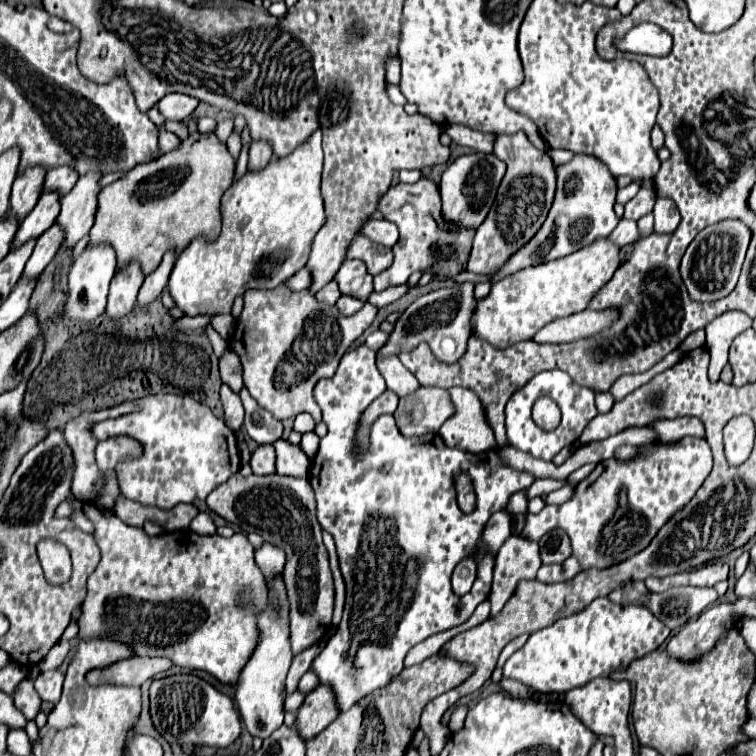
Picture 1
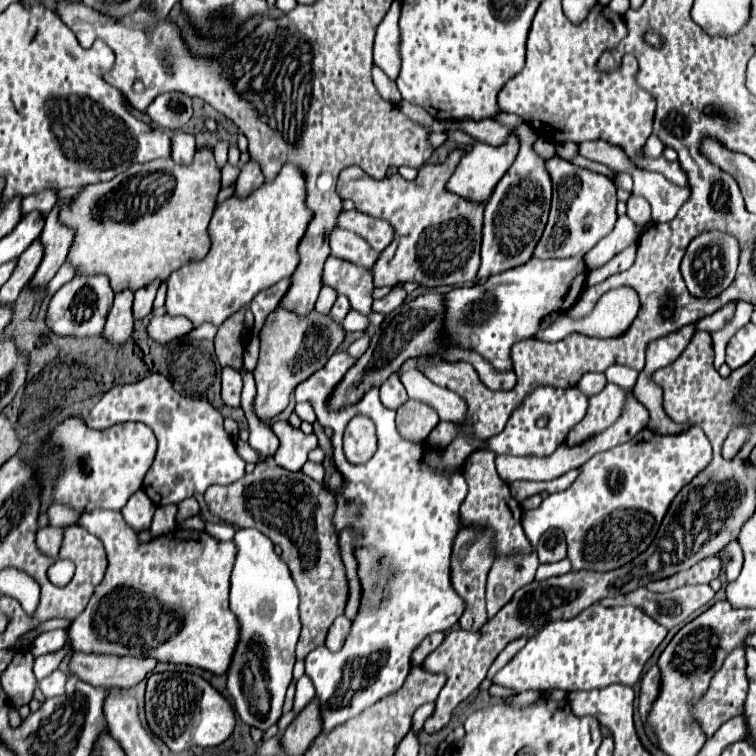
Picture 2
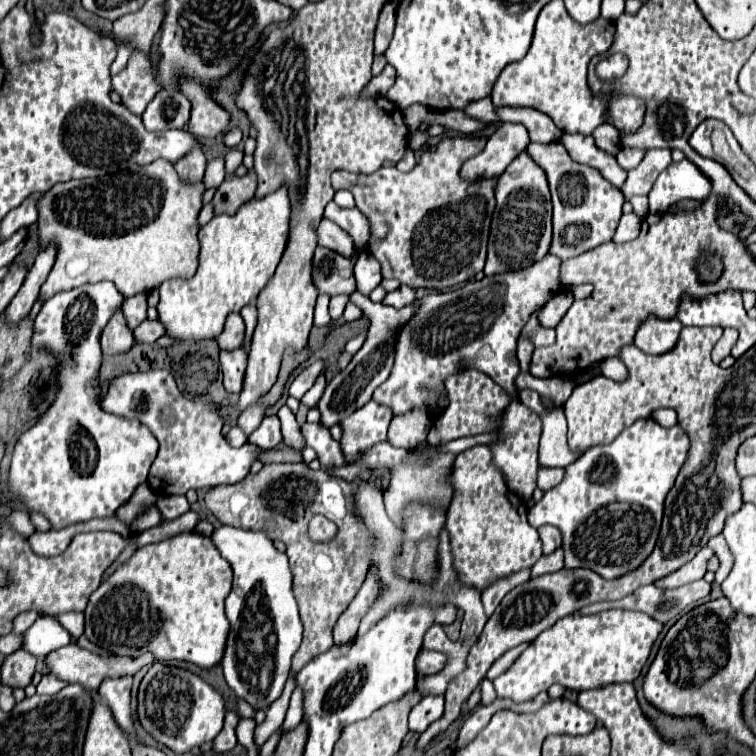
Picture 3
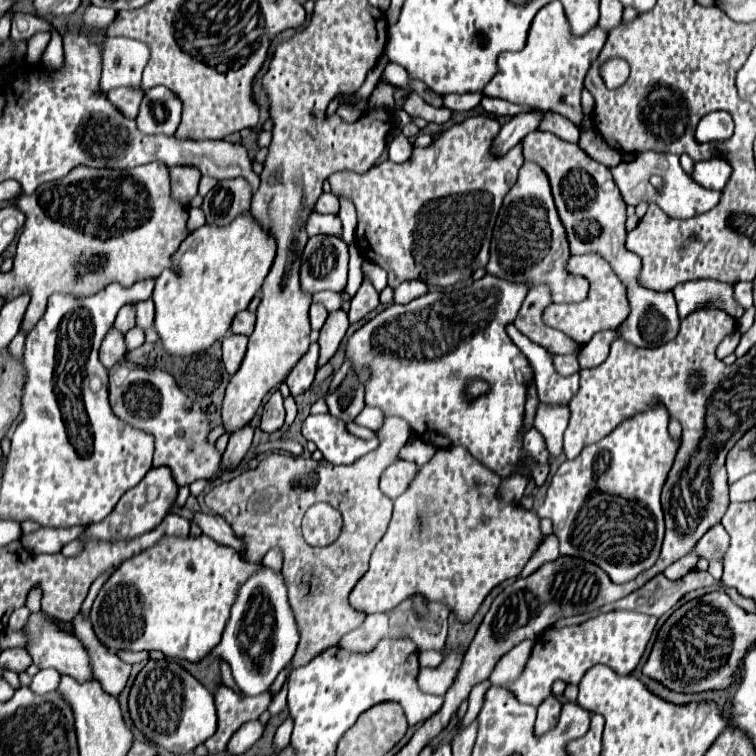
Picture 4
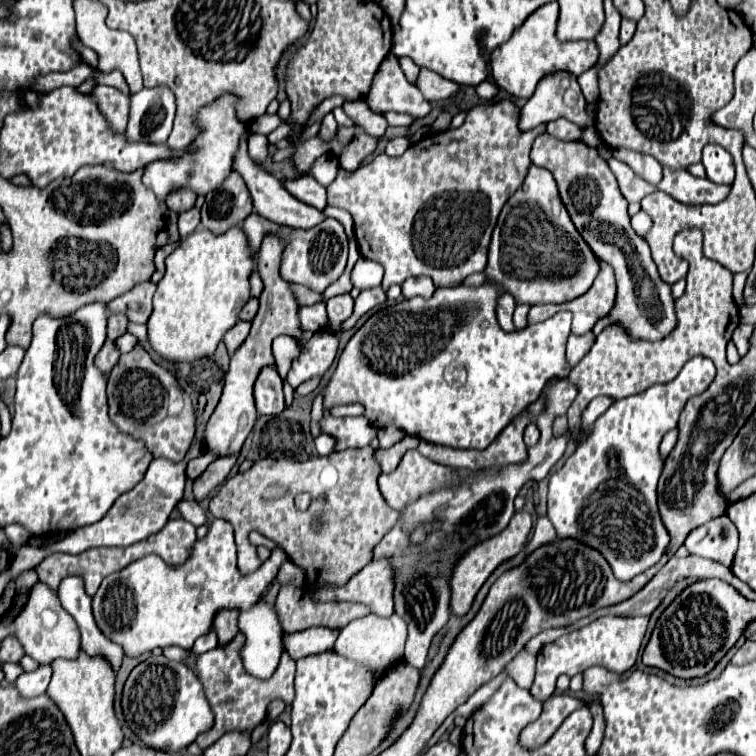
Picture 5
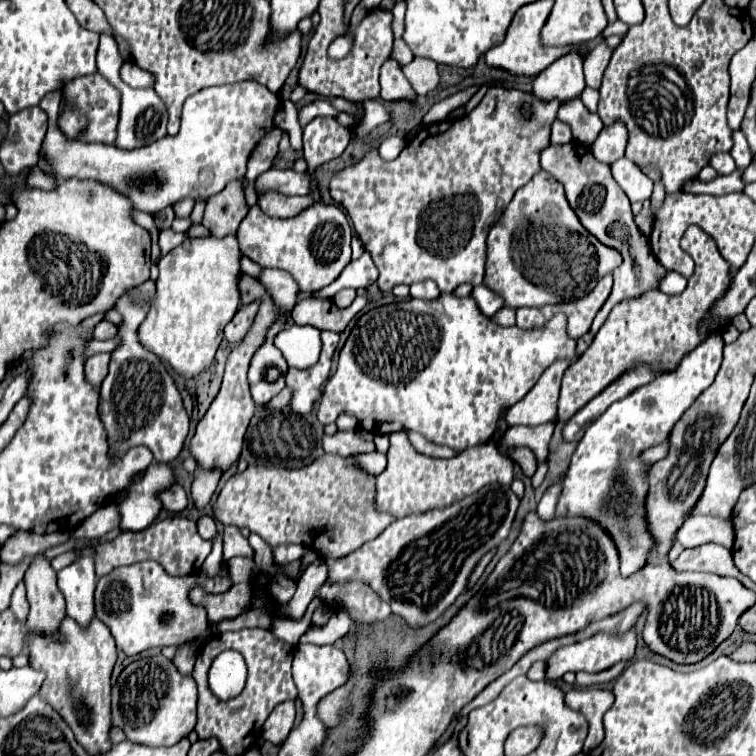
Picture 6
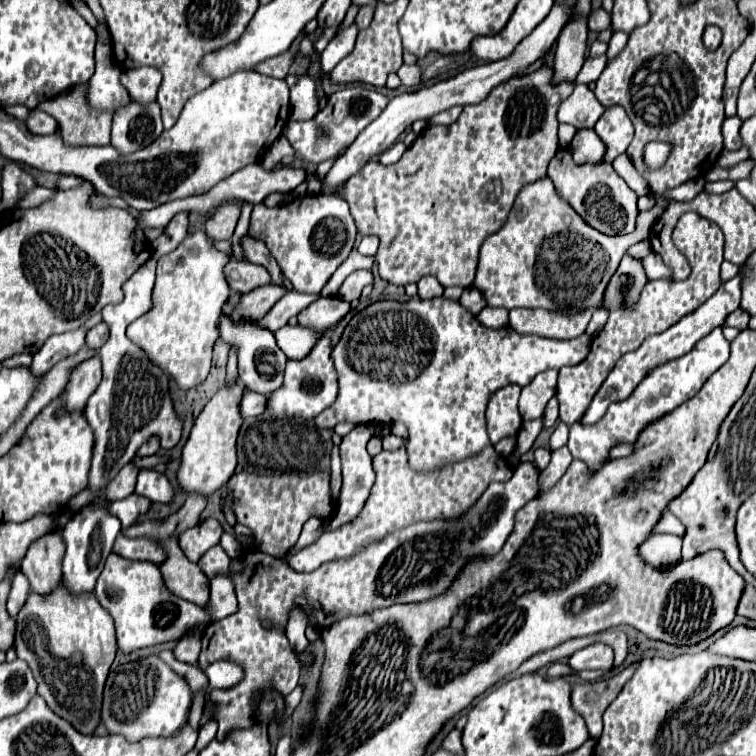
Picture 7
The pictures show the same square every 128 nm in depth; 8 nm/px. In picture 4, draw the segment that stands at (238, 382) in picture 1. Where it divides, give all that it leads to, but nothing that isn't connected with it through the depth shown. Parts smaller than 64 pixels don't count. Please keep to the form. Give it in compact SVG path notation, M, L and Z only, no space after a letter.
M248 310L238 312L238 314L234 316L234 322L232 322L230 332L250 336L250 334L252 334L252 330L254 330L254 320L256 320L256 316L254 316L252 312L248 312Z

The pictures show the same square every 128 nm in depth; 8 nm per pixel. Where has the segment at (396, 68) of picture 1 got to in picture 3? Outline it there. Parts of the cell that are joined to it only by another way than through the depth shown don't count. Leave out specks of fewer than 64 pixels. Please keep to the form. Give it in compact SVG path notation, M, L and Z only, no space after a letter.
M386 64L384 70L372 78L372 82L366 86L366 94L368 96L386 96L386 90L394 84L394 78L396 78L396 70Z

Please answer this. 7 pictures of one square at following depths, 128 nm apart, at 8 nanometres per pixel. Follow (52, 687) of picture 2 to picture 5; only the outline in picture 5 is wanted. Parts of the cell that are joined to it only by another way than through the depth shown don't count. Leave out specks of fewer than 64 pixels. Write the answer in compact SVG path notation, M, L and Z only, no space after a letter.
M40 666L34 672L24 672L18 680L16 680L16 688L20 690L20 694L24 698L32 698L38 694L44 694L48 684L52 678L52 668L50 666Z

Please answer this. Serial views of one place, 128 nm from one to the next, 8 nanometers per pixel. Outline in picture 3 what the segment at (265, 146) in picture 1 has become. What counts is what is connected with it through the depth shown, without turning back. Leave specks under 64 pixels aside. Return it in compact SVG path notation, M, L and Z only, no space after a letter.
M248 170L242 178L232 176L230 180L224 180L212 198L214 214L234 214L244 202L254 198L256 186L258 182L254 170Z

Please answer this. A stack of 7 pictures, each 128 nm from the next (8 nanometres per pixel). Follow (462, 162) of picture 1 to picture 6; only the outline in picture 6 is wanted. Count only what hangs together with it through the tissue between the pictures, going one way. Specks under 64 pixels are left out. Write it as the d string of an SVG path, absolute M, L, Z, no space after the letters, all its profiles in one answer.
M572 52L536 76L532 94L542 102L550 102L554 98L560 102L570 102L580 98L584 88L586 82L582 74L582 58Z

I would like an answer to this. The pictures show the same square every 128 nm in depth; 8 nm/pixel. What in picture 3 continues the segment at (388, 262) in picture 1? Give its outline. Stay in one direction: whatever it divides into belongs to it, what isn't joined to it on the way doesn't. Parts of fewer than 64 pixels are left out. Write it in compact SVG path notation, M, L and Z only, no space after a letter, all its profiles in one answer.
M322 220L320 228L316 230L318 234L318 244L324 248L330 248L346 258L356 254L356 246L352 242L352 236L348 236L348 232L344 232L340 226L336 226L332 220Z

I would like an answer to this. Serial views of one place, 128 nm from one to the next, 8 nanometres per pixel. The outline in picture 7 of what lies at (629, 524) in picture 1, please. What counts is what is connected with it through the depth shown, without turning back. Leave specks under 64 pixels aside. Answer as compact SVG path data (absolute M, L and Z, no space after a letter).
M714 328L708 336L704 336L700 342L696 342L696 346L688 354L684 354L682 358L672 360L672 362L656 368L656 372L648 374L626 400L610 404L608 412L596 424L584 426L584 424L576 422L570 428L570 440L568 440L568 448L572 452L572 456L582 460L588 466L588 470L594 474L596 470L600 470L602 464L606 464L610 460L610 450L616 444L620 444L620 442L634 444L638 434L644 428L648 428L652 422L660 420L662 416L670 414L680 404L690 400L704 386L704 382L728 360L728 356L730 356L730 342L722 336L722 328Z

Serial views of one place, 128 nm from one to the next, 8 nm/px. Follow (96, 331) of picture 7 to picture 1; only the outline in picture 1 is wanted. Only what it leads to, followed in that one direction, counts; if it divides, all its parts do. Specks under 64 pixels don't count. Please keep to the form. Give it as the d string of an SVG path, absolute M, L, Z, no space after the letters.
M168 250L160 262L160 266L146 276L142 288L140 288L140 294L138 294L138 304L140 306L148 306L168 284L168 276L172 272L172 266L176 262L176 254L172 250Z

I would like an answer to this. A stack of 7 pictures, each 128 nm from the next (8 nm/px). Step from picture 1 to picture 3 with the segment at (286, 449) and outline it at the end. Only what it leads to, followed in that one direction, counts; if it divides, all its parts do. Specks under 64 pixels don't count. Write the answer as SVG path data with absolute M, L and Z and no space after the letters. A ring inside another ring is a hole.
M354 292L350 296L350 302L354 302L356 306L362 308L362 312L368 316L370 320L370 328L368 328L368 338L364 342L364 346L354 354L354 358L350 360L350 364L340 370L328 384L326 390L320 398L320 422L324 422L326 428L338 424L338 420L342 420L344 416L350 416L356 408L364 406L370 398L372 392L390 376L392 372L392 364L394 364L394 348L396 348L396 336L402 330L404 324L408 324L408 320L416 314L416 302L408 304L400 310L396 308L388 308L384 304L374 304L368 296ZM282 406L278 410L278 418L282 422L282 442L286 446L290 446L292 450L304 450L306 448L306 440L304 440L304 436L301 434L299 425L290 408Z

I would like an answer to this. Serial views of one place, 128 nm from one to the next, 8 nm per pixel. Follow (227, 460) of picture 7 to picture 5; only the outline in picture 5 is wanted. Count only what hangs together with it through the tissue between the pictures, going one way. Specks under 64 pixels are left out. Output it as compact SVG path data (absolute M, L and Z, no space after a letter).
M266 234L260 246L258 254L258 272L264 282L264 292L260 296L260 310L256 318L252 320L252 330L244 344L234 352L230 360L230 370L226 374L226 384L222 398L214 410L214 414L208 420L206 426L206 450L216 454L232 454L238 452L250 434L254 422L256 422L256 406L254 406L254 382L264 366L274 366L274 354L272 354L272 340L280 334L292 336L296 342L302 340L302 326L298 318L298 302L292 294L290 284L280 276L280 262L282 262L282 250L284 242L276 234Z

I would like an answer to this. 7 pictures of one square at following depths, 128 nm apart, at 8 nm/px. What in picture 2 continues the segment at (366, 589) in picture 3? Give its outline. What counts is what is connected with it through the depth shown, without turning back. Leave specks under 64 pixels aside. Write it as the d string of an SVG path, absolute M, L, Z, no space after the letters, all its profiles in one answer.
M338 616L332 624L332 628L328 630L328 636L326 636L326 648L336 652L342 648L344 644L344 638L348 636L348 630L350 630L350 620L346 616Z

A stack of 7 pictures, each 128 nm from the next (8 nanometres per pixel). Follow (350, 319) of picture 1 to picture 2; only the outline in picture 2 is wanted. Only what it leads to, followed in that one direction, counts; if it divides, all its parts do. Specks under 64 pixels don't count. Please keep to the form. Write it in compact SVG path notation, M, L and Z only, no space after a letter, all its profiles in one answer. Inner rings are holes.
M394 286L394 290L384 296L382 300L374 300L372 304L372 310L374 312L382 312L382 314L390 314L392 310L396 310L402 302L406 300L406 290L402 286ZM276 308L266 316L266 322L258 334L260 356L254 368L256 380L256 400L254 408L258 418L270 420L278 416L290 404L290 390L304 382L308 376L324 368L328 358L338 350L344 340L344 328L330 314L318 314L312 310L306 316L298 316L286 308Z

